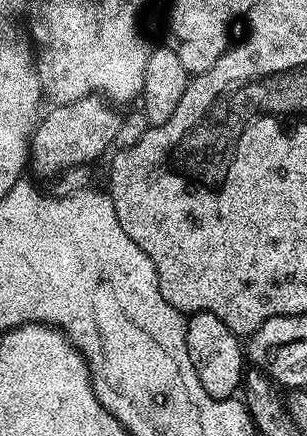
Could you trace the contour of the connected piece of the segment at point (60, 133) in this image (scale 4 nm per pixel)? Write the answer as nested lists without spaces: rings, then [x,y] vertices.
[[[94,92],[79,100],[62,102],[52,108],[54,110],[46,109],[40,115],[33,131],[32,165],[37,165],[41,170],[58,172],[73,165],[92,163],[92,158],[99,157],[105,149],[114,145],[123,114],[121,110],[116,110],[118,107],[108,97]]]

